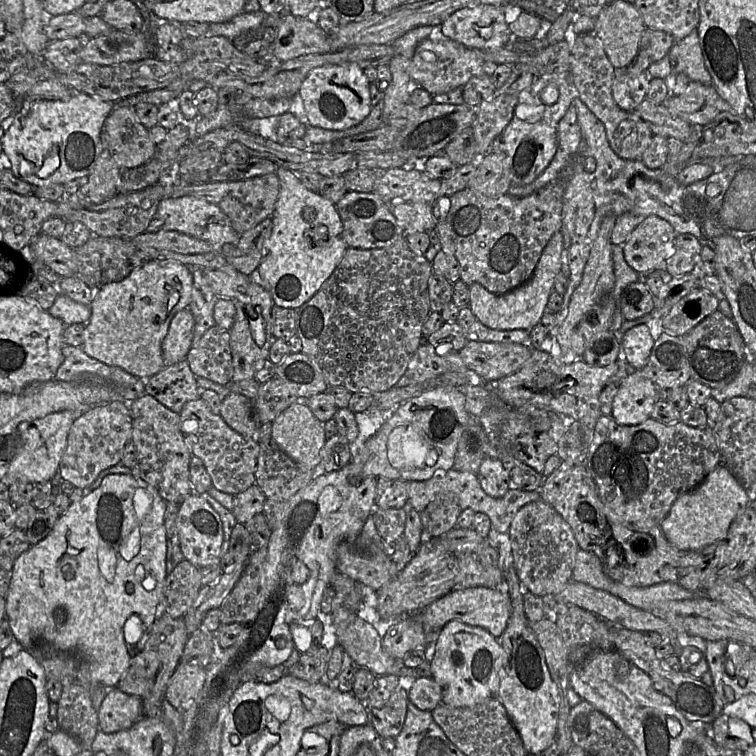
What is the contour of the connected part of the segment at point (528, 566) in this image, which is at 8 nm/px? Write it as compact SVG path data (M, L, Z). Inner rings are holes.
M542 498L523 506L509 527L514 567L525 592L553 596L571 581L579 546L568 523Z

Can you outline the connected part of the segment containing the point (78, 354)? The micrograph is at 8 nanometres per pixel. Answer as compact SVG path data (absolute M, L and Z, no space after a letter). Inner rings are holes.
M64 345L62 354L64 360L52 380L111 386L118 391L118 398L126 403L145 394L145 380L88 356L82 347Z

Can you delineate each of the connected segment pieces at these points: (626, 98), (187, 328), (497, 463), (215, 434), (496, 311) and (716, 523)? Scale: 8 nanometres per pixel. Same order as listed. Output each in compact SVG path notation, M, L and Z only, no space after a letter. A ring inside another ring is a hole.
M617 71L612 85L612 97L616 105L623 111L633 113L646 98L650 80L646 72L631 76L625 71Z
M189 308L182 309L174 316L162 342L165 367L186 359L192 347L194 327L194 317Z
M499 458L483 459L477 475L481 487L491 497L500 498L510 488L509 472Z
M199 399L187 402L180 413L181 433L192 455L200 458L206 467L212 485L233 496L256 484L259 441L234 431L220 414L214 413Z
M558 231L544 248L530 279L507 293L491 293L477 282L468 285L470 293L469 307L476 319L485 326L498 330L521 329L529 331L538 324L547 306L550 293L554 289L555 278L561 271L563 250L563 235L561 231Z
M722 464L693 490L680 495L659 524L667 541L680 550L699 550L722 540L734 518L749 506L746 491Z

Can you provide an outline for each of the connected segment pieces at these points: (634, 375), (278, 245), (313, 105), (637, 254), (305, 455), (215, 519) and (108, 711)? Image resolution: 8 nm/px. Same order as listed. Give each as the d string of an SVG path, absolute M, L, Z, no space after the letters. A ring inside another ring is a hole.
M639 371L631 372L618 387L611 416L620 425L638 425L650 418L658 387Z
M278 167L280 190L271 216L273 224L262 258L251 277L271 295L274 305L297 309L319 291L340 264L348 246L335 203L304 186L297 174Z
M357 63L324 65L312 69L298 92L309 124L328 130L343 130L360 123L371 110L369 84Z
M655 215L644 218L622 246L627 264L642 276L662 271L673 254L676 236L666 220Z
M304 400L291 404L272 422L272 439L278 447L297 463L314 469L322 460L321 451L326 443L324 423L315 418Z
M192 493L180 506L176 517L176 533L185 560L197 567L219 563L224 542L223 524L219 514L199 494Z
M112 687L98 711L99 728L106 733L118 732L132 727L143 715L141 698Z

